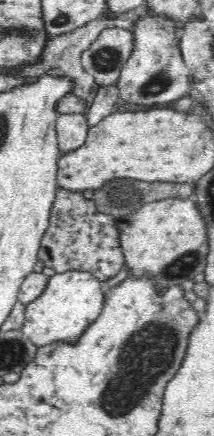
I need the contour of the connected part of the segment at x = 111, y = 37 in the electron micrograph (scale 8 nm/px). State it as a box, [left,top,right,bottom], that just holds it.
[80,27,133,85]

